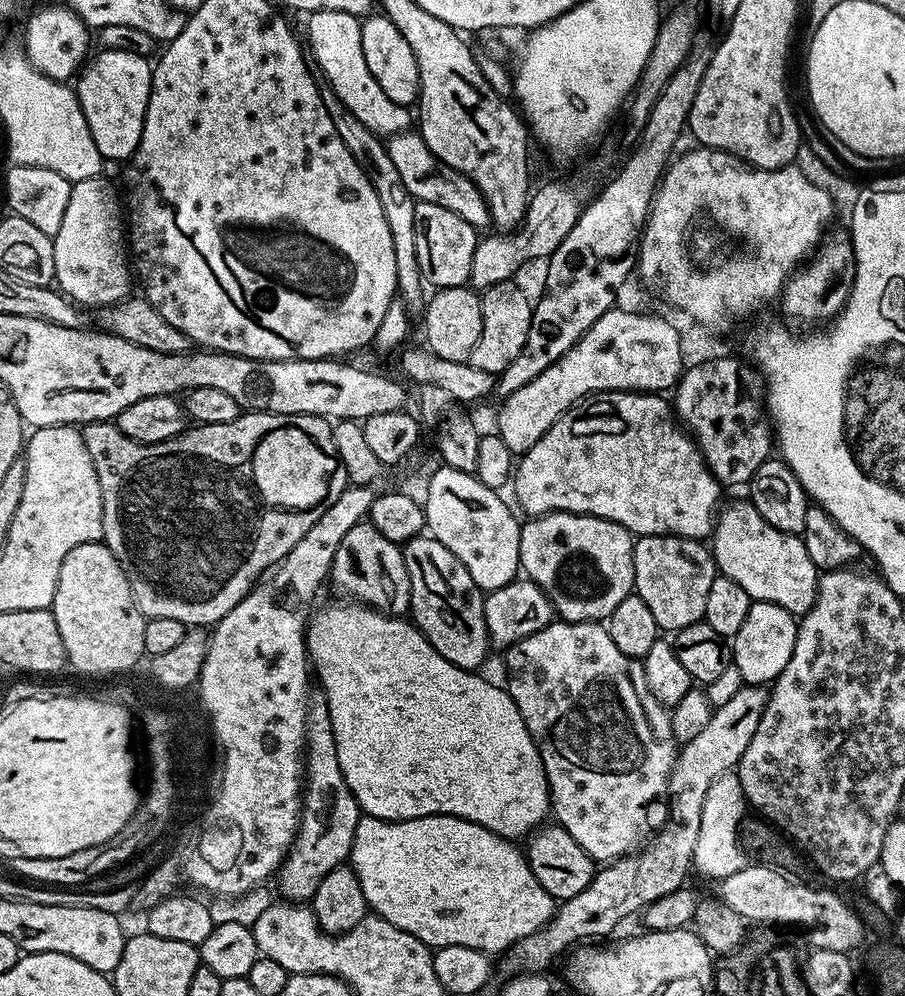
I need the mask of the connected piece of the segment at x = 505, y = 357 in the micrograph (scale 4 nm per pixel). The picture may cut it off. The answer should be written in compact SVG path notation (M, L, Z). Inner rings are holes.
M512 280L498 282L483 289L480 296L482 306L482 334L478 338L478 346L470 354L468 363L478 366L478 370L486 370L499 374L522 354L522 346L526 346L526 334L530 334L533 301Z

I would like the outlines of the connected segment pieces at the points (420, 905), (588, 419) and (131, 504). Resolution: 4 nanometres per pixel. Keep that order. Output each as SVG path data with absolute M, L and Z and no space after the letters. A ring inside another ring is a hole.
M361 815L356 827L356 837L352 843L350 866L358 874L358 882L362 882L362 894L366 894L369 909L378 910L378 915L386 918L386 922L396 924L398 930L412 932L414 938L425 941L429 948L435 950L446 946L470 946L485 950L493 950L492 948L508 950L522 938L545 928L558 907L557 901L553 900L550 894L546 894L546 890L542 890L538 878L534 878L528 865L527 855L521 849L519 852L516 847L517 845L513 841L507 840L506 837L494 834L474 822L463 820L457 816L423 816L413 820L379 820L373 816Z
M597 392L589 394L575 404L570 410L566 410L554 422L554 426L550 426L550 430L546 430L546 434L542 434L542 438L538 438L538 442L534 442L534 446L530 446L530 450L523 453L519 457L518 463L514 468L514 479L511 481L511 491L516 491L516 500L520 503L519 511L527 514L529 517L543 516L546 512L577 512L580 516L597 516L603 520L612 520L615 524L620 524L628 532L635 534L637 537L642 536L687 536L690 540L703 541L705 538L711 537L712 529L716 526L716 517L718 509L721 507L720 492L722 485L714 478L714 474L706 466L706 462L702 458L700 449L696 447L691 436L678 423L674 408L671 403L664 401L665 397L660 394L649 394L647 392Z
M244 412L234 418L234 422L197 424L172 440L157 444L134 442L126 438L126 434L122 434L122 430L118 430L112 422L86 424L82 431L90 450L90 458L94 458L94 470L98 470L98 486L102 486L103 543L108 545L114 558L118 558L118 562L124 567L130 590L134 594L134 602L145 618L174 618L185 626L216 625L252 591L254 582L259 581L269 569L284 560L286 554L294 550L294 546L298 546L302 534L306 534L306 530L310 530L310 526L314 526L314 522L318 522L318 518L326 514L326 510L334 506L344 489L349 487L346 470L340 465L340 457L336 455L332 424L323 416L275 416L269 412Z

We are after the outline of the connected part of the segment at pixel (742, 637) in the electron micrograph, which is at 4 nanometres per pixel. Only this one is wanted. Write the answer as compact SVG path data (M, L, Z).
M753 602L750 614L746 614L746 622L742 622L742 630L731 637L732 664L741 672L744 684L771 685L786 670L786 662L790 662L790 654L794 654L796 641L797 617L791 616L782 606L762 602Z

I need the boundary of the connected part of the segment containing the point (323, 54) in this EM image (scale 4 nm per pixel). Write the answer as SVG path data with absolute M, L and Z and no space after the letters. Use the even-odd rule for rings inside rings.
M318 10L307 17L308 44L310 54L316 58L315 67L324 74L323 79L338 94L342 106L381 138L406 132L413 127L414 116L407 107L398 102L390 102L378 86L378 78L374 78L372 68L366 66L366 54L362 54L362 23L361 17L346 14L342 10ZM312 47L312 52L311 48Z

